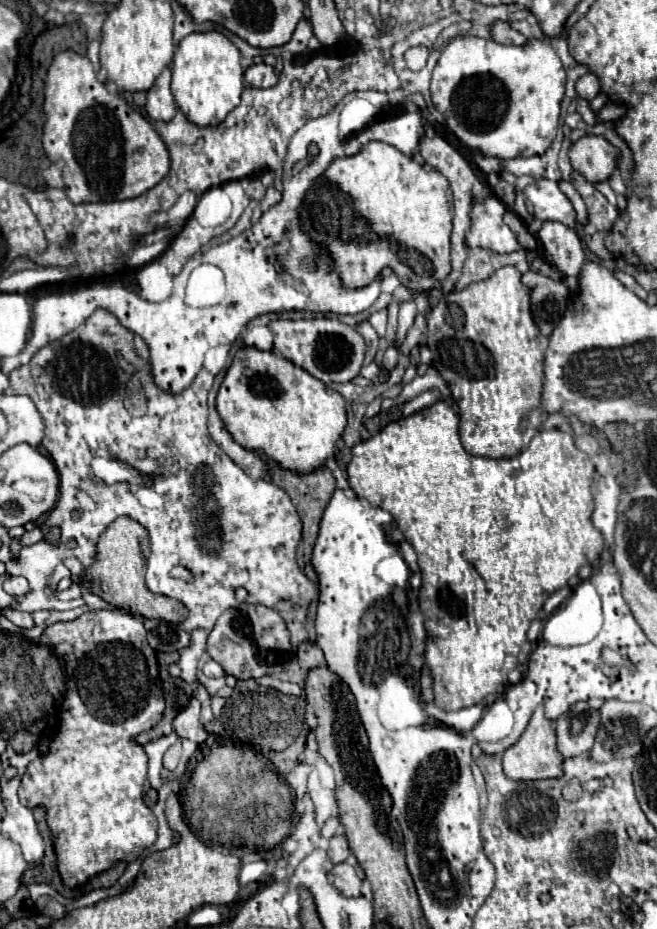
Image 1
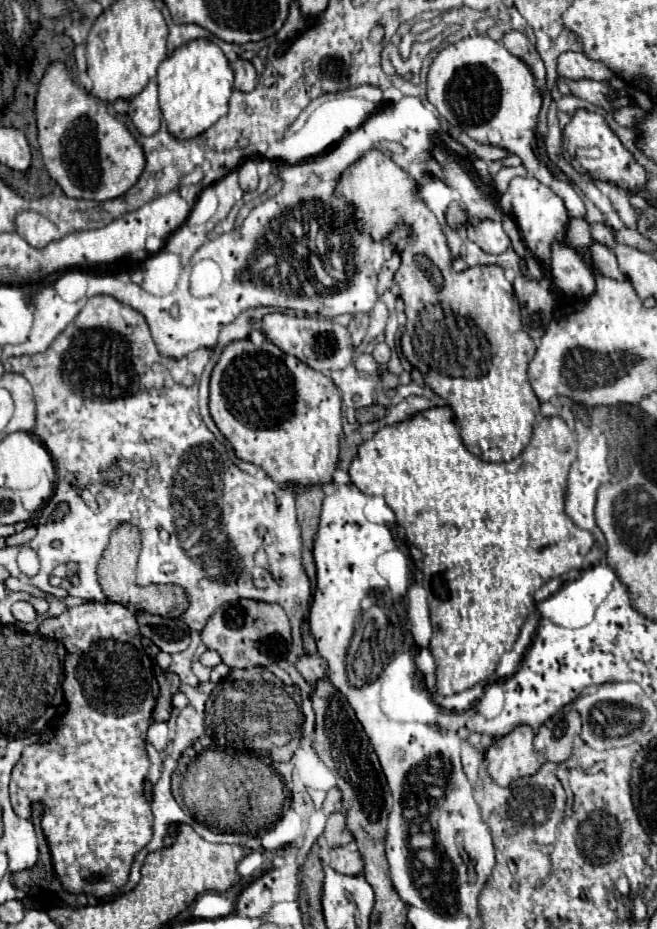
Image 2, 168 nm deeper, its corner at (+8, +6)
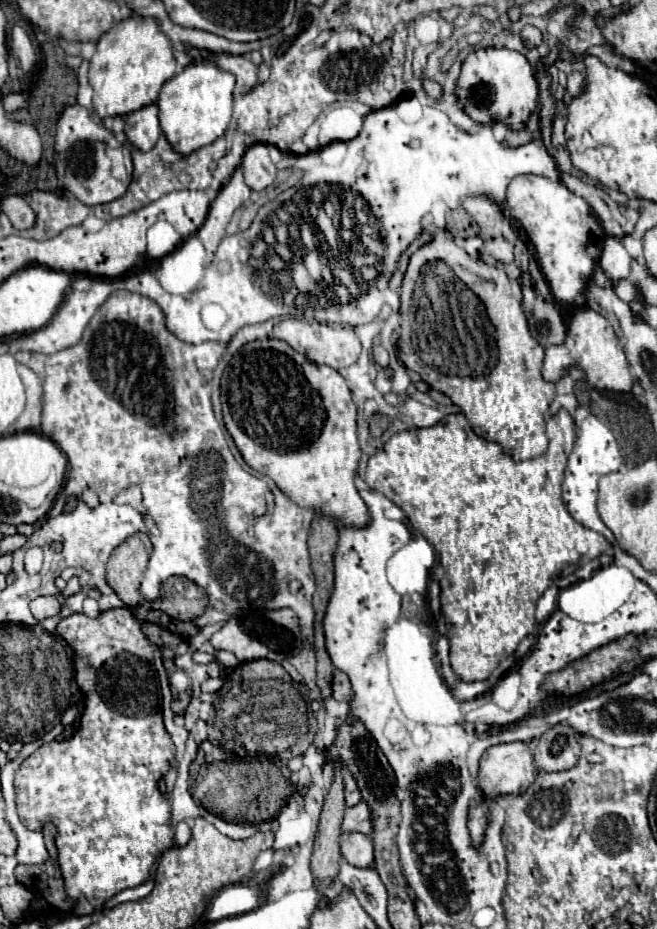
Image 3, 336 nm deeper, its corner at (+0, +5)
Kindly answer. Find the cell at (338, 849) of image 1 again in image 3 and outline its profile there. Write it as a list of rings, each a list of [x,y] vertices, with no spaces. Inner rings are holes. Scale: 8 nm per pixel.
[[[360,801],[354,807],[346,807],[344,811],[344,823],[342,823],[342,833],[364,833],[370,835],[372,823],[370,823],[370,809],[364,801]]]

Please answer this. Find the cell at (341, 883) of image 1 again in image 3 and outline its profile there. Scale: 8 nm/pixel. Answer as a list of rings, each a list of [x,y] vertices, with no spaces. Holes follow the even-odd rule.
[[[350,833],[342,837],[342,857],[350,863],[350,865],[358,865],[358,867],[370,867],[374,863],[374,855],[372,855],[372,839],[362,835],[362,833]]]

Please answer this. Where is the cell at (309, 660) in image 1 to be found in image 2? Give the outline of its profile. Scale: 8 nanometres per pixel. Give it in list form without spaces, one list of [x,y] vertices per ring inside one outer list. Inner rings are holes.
[[[320,654],[316,656],[300,656],[298,662],[296,662],[296,668],[298,672],[302,674],[302,678],[308,682],[308,684],[314,684],[322,678],[328,678],[328,664],[324,658],[320,658]]]

